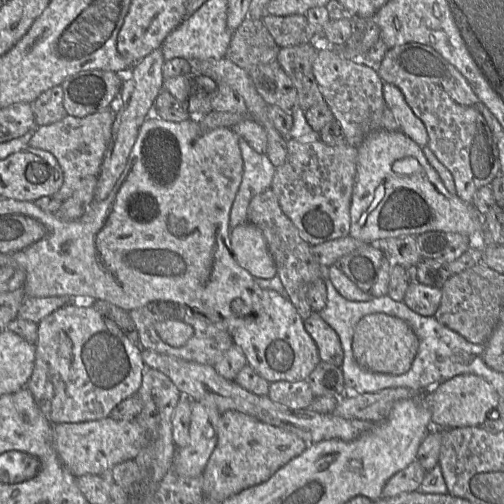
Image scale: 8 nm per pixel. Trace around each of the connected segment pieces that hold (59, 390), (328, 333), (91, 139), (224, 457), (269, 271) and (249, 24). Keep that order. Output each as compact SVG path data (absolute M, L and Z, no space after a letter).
M68 303L38 323L35 365L26 388L53 425L102 419L110 416L118 403L138 392L145 368L141 350L140 346L134 344L113 321L106 319L93 305Z
M314 311L303 321L306 331L317 344L321 361L339 366L343 363L344 352L336 331Z
M108 109L85 117L66 115L60 121L49 125L38 126L29 141L29 146L50 152L57 159L63 171L63 185L54 194L64 202L79 187L82 180L99 176L104 155L112 135L112 126L116 112Z
M227 410L221 413L217 444L202 474L204 494L221 503L246 488L267 481L279 468L301 454L307 445L288 430L237 410Z
M247 221L232 229L230 242L238 264L252 276L270 279L277 275L266 239L254 224Z
M247 16L232 33L226 57L243 69L276 60L280 47L261 20Z

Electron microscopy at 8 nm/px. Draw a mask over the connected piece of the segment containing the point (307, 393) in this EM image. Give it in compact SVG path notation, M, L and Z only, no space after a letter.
M307 380L271 382L268 396L293 409L307 408L315 397Z

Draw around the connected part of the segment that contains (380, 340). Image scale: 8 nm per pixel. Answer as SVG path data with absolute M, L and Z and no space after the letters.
M382 312L363 316L354 328L353 356L359 366L372 372L400 375L412 366L419 340L411 326L401 318Z

